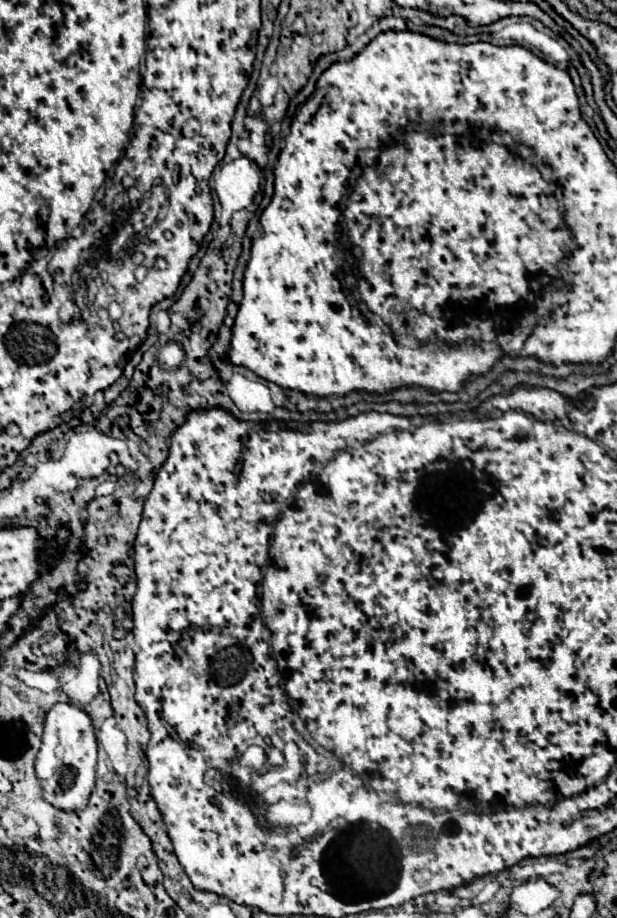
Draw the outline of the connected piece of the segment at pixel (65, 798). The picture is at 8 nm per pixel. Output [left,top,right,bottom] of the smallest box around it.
[35,703,97,811]

